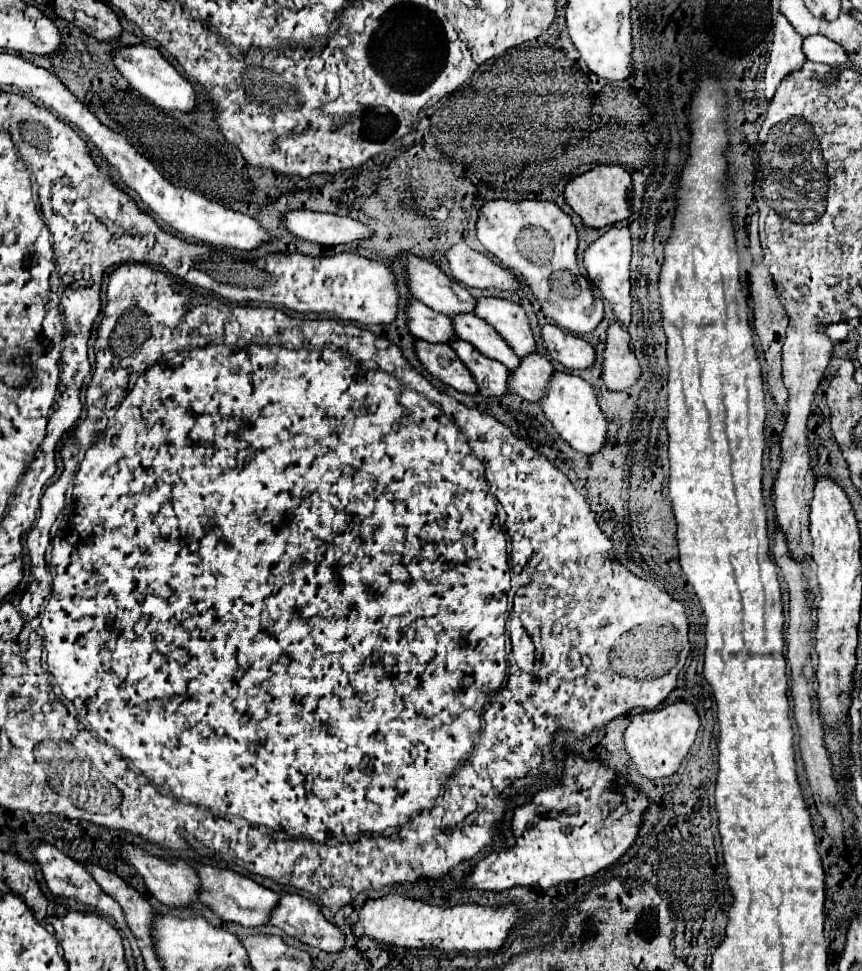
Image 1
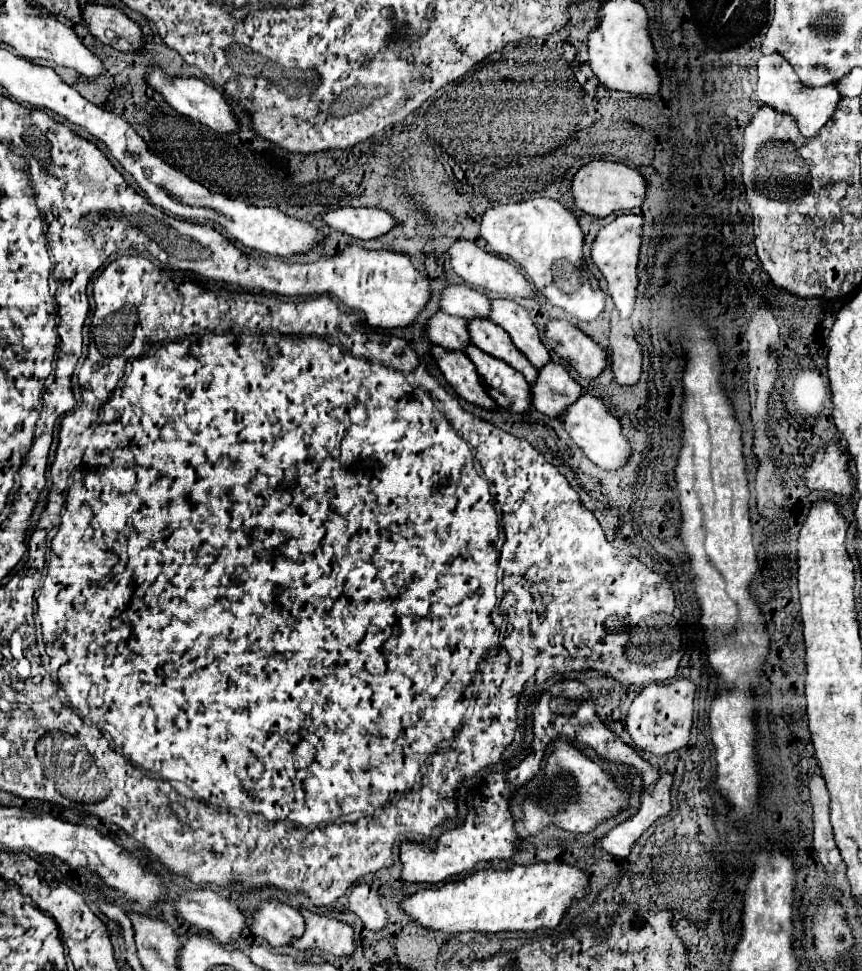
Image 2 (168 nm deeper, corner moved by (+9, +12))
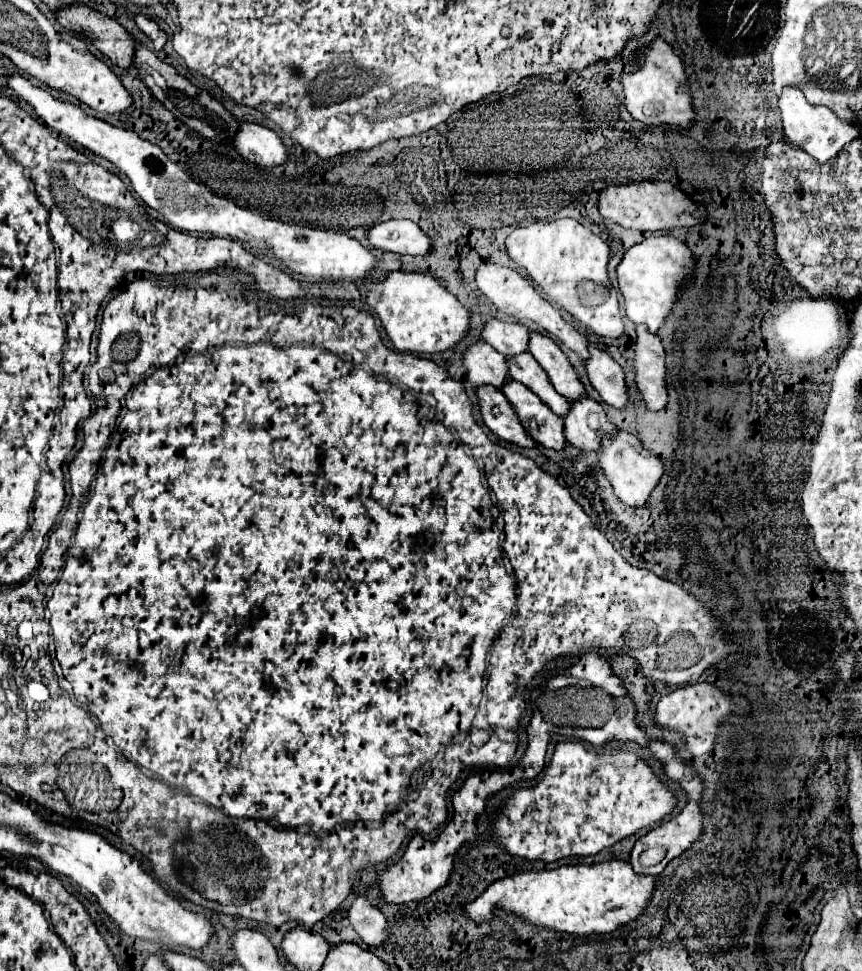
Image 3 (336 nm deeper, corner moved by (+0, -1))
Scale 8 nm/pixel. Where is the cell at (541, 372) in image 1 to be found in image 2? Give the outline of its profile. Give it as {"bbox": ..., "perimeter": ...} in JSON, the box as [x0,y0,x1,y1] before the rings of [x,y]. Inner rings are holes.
{"bbox":[531,363,581,417],"perimeter":[[[545,363],[541,369],[537,369],[537,379],[531,383],[531,405],[549,417],[559,417],[563,413],[563,407],[567,407],[573,399],[577,399],[581,393],[581,385],[571,379],[567,369],[559,363]]]}

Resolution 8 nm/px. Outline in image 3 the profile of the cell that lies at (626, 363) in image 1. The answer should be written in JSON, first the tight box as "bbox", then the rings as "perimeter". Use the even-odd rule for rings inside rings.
{"bbox":[636,326,668,412],"perimeter":[[[638,326],[636,340],[636,386],[648,406],[648,410],[658,412],[668,404],[666,390],[666,366],[664,366],[664,344],[658,334],[648,332],[646,326]]]}

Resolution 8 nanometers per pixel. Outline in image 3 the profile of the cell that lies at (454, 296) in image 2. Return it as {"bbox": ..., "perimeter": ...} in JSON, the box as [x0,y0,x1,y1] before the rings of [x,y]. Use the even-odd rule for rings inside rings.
{"bbox":[482,320,530,356],"perimeter":[[[490,320],[482,332],[484,340],[504,356],[518,356],[528,352],[530,332],[522,324],[508,324],[502,320]]]}

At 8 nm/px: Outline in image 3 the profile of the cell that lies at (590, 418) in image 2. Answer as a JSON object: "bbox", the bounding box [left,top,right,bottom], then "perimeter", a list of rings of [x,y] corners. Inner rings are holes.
{"bbox":[600,432,664,508],"perimeter":[[[618,432],[616,438],[604,436],[604,446],[600,448],[600,468],[606,472],[614,494],[632,508],[644,508],[648,504],[650,494],[658,486],[662,474],[664,474],[664,462],[656,456],[652,456],[648,450],[642,448],[640,440],[630,432]]]}

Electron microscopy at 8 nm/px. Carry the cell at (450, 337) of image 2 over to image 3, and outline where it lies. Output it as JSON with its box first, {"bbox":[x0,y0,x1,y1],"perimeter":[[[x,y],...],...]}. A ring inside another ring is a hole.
{"bbox":[464,342,508,388],"perimeter":[[[476,342],[464,354],[464,366],[468,370],[468,380],[474,386],[494,386],[502,388],[508,380],[508,358],[504,354],[492,350],[486,342]]]}

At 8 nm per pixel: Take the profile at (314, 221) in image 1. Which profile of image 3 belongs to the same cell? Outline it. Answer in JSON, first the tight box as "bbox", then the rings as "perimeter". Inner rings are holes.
{"bbox":[368,220,432,256],"perimeter":[[[388,220],[376,224],[368,240],[374,248],[396,252],[396,254],[410,254],[410,256],[426,256],[432,250],[432,242],[428,234],[412,220]]]}

